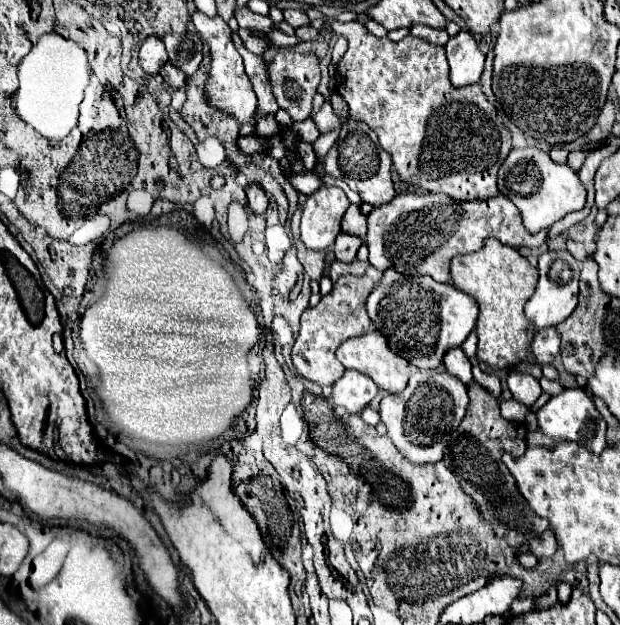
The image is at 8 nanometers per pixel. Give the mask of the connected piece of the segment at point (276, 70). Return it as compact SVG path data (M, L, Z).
M292 48L280 50L276 58L266 66L268 80L272 86L272 94L282 110L290 114L294 122L304 122L312 110L312 98L318 92L320 84L320 60L314 52L296 52Z

